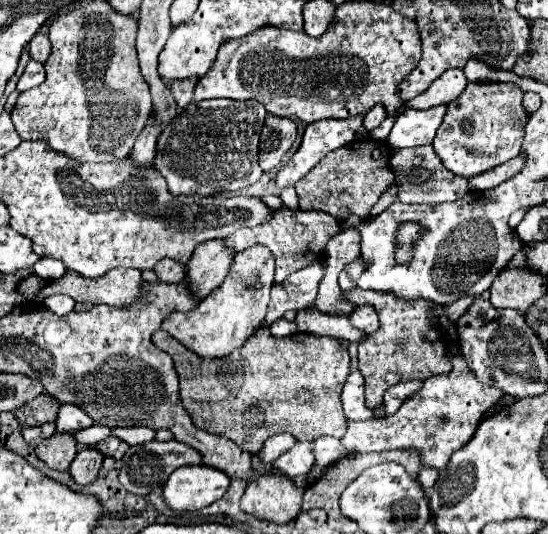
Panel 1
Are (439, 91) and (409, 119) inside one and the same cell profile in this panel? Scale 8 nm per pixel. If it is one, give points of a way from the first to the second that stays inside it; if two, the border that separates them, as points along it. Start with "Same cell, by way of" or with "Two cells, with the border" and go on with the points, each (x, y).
Two cells, with the border (403, 112), (405, 111), (405, 109), (410, 108), (416, 110), (427, 110), (431, 109), (431, 107), (438, 107), (441, 105), (446, 106)

